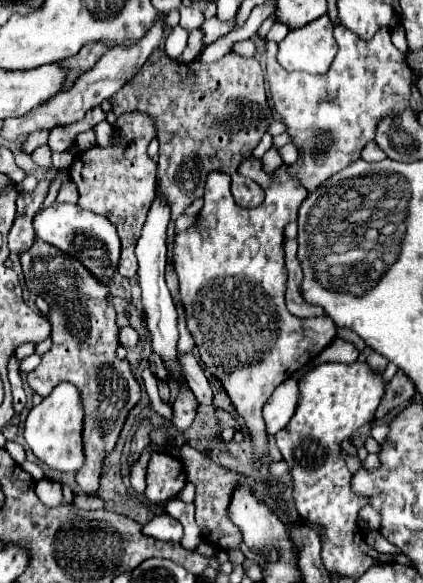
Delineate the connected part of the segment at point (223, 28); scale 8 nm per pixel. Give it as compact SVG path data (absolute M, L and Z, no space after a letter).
M212 17L212 19L204 21L202 29L204 29L204 35L206 35L206 37L204 37L204 43L208 45L208 43L216 41L218 37L230 33L230 31L234 29L234 21L230 21L230 23L222 23L222 21L218 21L216 17Z

